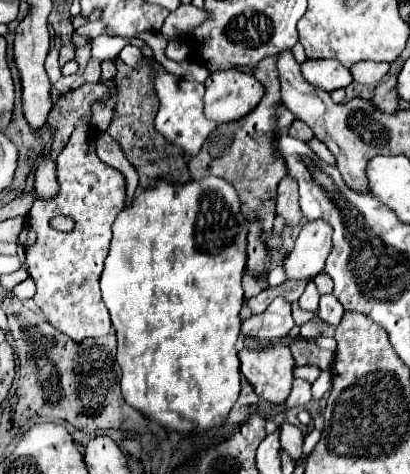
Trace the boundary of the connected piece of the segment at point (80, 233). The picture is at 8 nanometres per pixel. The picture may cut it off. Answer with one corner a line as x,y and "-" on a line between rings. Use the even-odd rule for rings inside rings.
82,120
76,126
68,144
58,154
56,162
58,162
58,178
60,178
60,198
52,200
52,202
34,202
34,206
30,210
30,226
38,234
38,240
32,248
26,250
26,266
28,266
30,278
36,282
36,288
38,288
38,292
34,296
34,302
42,308
42,312
46,314
50,324
56,330
60,330
62,334
70,336
72,340
82,342
86,338
106,336
112,330
110,314
108,314
108,308
102,302
98,280
100,280
100,274
102,274
102,268
104,268
104,258
108,256
110,234
112,234
110,228
112,228
116,216
126,206
126,180
124,180
120,170
104,164
96,156
92,130
90,130
90,124
86,120
-
60,214
74,218
76,226
74,226
72,232
58,232
50,226
50,220
54,216
60,216

